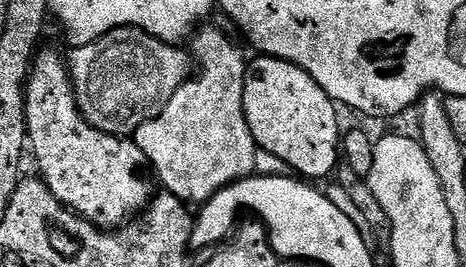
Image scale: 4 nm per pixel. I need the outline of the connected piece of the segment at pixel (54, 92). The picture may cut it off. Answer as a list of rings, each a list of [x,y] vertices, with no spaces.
[[[42,47],[33,58],[33,67],[29,69],[29,83],[25,86],[25,113],[27,114],[28,147],[31,156],[37,159],[40,179],[55,194],[55,198],[64,204],[70,212],[76,212],[83,220],[89,220],[96,228],[116,230],[130,218],[148,206],[151,191],[141,181],[137,171],[146,163],[143,150],[139,150],[136,139],[124,136],[103,134],[95,130],[81,116],[77,108],[77,97],[73,94],[73,82],[69,78],[69,66],[64,55],[60,56],[53,48]]]

